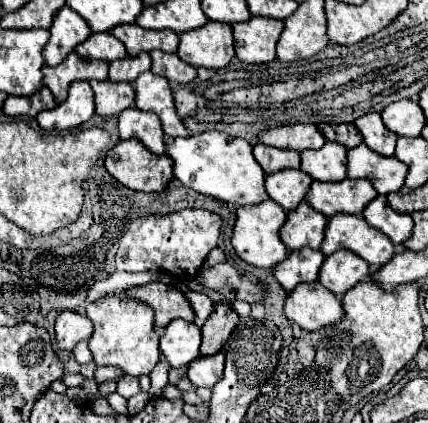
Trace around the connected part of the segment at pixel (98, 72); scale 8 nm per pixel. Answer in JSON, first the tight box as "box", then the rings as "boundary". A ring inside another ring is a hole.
{"box":[43,53,107,101],"boundary":[[[69,53],[65,57],[63,63],[55,65],[55,67],[43,67],[43,85],[47,85],[51,89],[51,93],[55,95],[57,101],[63,101],[67,97],[67,87],[73,81],[91,81],[91,79],[99,79],[105,81],[107,79],[107,61],[97,61],[97,59],[83,59],[77,53]]]}

